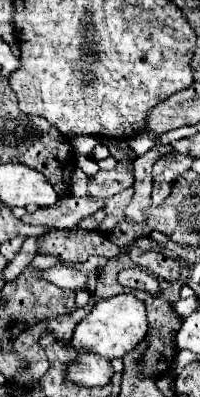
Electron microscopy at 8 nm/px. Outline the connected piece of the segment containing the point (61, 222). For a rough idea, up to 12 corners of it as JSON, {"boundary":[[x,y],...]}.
{"boundary":[[67,196],[21,220],[75,228],[105,208],[103,198]]}

